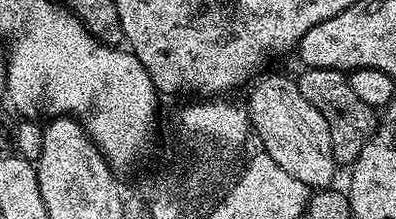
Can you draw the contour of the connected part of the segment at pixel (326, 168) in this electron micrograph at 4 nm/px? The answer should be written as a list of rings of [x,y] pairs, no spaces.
[[[265,77],[251,91],[251,98],[245,101],[245,108],[249,118],[250,128],[259,136],[262,152],[269,155],[289,175],[301,179],[312,190],[326,189],[337,172],[337,166],[333,159],[333,143],[329,139],[329,123],[325,123],[325,115],[301,95],[298,80],[287,77]]]

